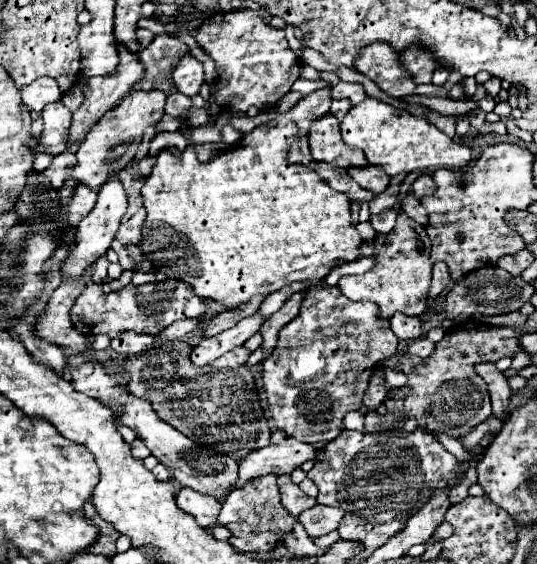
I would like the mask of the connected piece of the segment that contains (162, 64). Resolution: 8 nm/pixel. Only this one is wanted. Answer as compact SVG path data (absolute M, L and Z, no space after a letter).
M161 33L153 39L149 47L139 53L141 63L145 65L145 77L133 85L133 89L161 89L167 95L175 91L171 81L171 73L177 61L189 51L189 47L177 37L169 33Z

